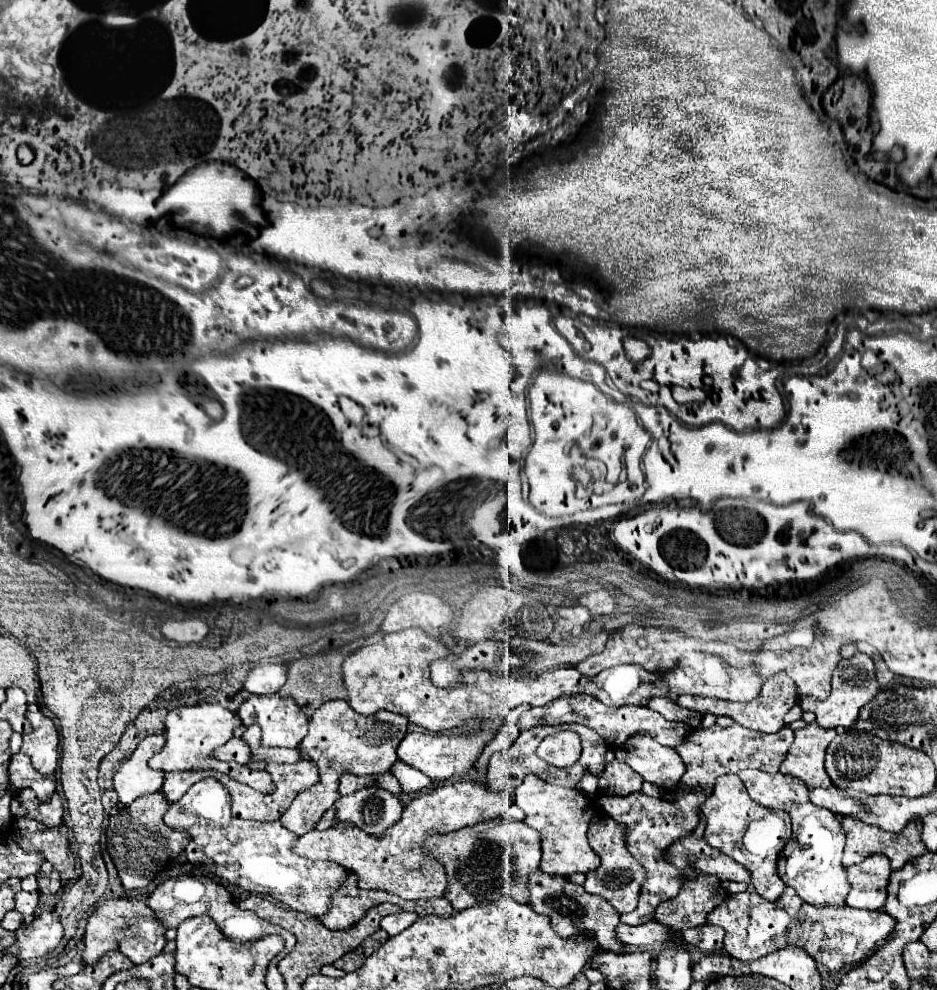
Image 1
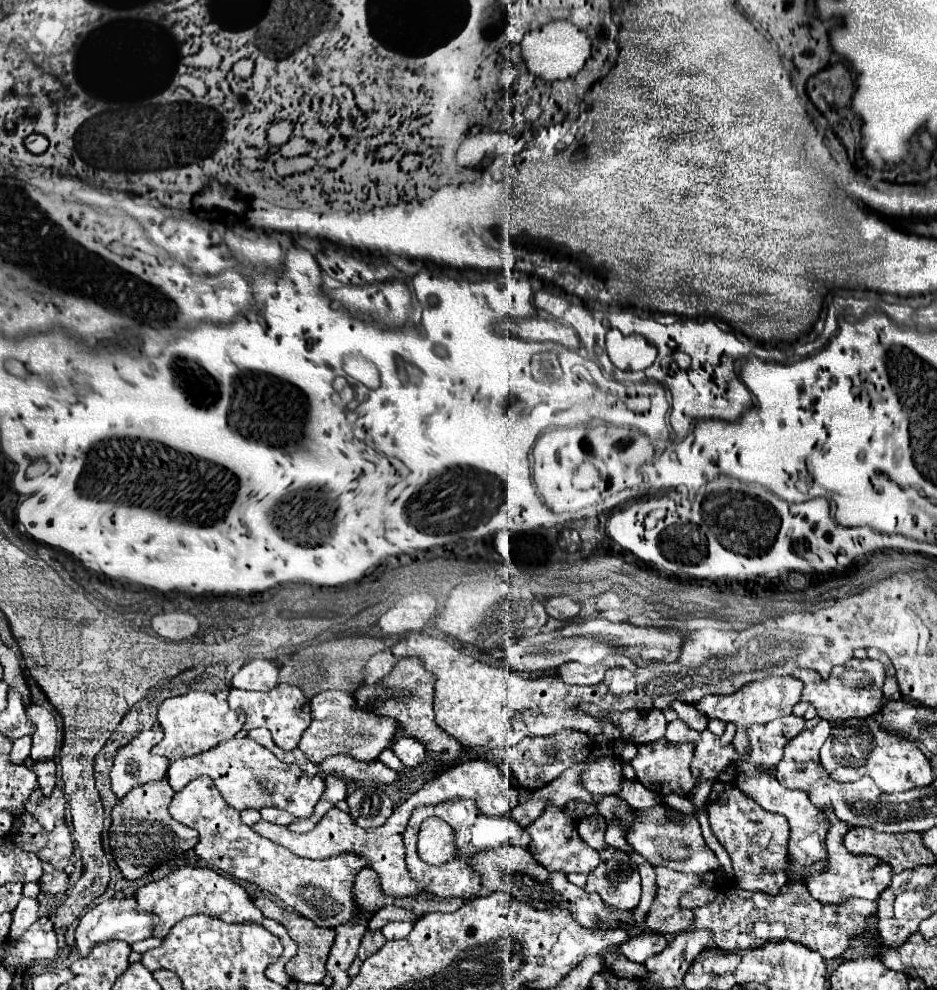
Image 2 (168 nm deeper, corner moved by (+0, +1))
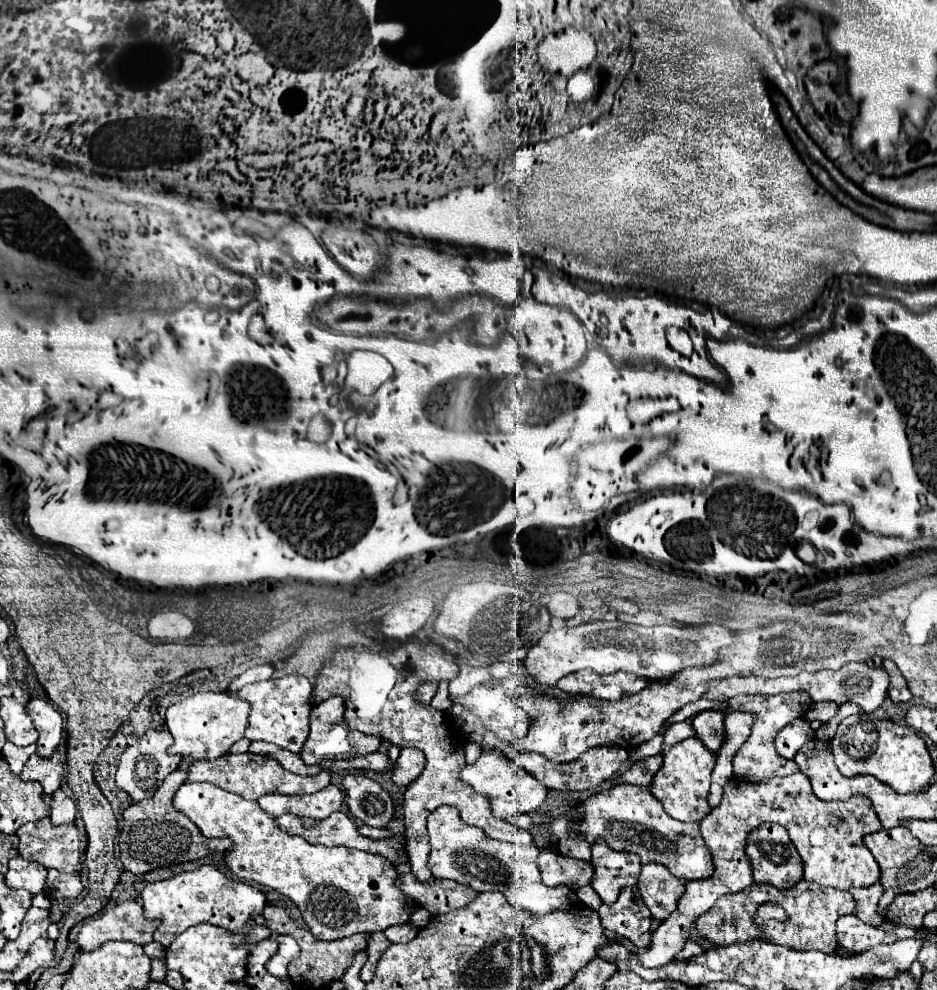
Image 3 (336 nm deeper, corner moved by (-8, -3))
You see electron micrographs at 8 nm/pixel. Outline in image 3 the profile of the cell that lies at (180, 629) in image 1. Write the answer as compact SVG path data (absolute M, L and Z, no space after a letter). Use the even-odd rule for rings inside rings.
M159 612L147 622L147 630L151 638L185 640L195 632L195 626L181 612Z

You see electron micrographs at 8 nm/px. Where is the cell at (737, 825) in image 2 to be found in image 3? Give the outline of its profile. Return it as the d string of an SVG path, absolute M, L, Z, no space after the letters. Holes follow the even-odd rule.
M765 824L759 830L755 830L747 842L747 856L751 858L751 864L753 864L755 882L765 882L765 884L771 884L771 886L783 890L783 888L795 886L803 878L801 856L797 854L797 848L789 840L787 830L779 824Z

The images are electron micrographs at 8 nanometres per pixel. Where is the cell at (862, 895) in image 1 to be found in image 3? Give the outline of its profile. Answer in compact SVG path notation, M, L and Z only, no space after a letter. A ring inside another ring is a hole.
M801 772L785 778L769 778L765 782L729 780L723 788L719 806L713 808L713 812L699 824L701 834L711 850L715 872L705 880L693 880L685 884L685 894L681 896L679 908L659 924L659 928L653 932L653 944L639 956L645 968L669 964L689 940L691 924L705 914L717 902L717 898L745 890L753 884L749 858L745 858L745 842L747 836L765 822L783 824L805 862L805 878L821 888L831 886L837 890L851 890L879 882L879 866L863 844L865 834L883 830L869 798L855 796L845 802L819 800L811 792L809 778Z

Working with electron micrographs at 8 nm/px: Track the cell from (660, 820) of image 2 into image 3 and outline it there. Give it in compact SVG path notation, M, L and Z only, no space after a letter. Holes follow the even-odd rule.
M617 784L585 798L583 802L577 802L573 810L579 820L575 830L589 846L593 846L593 842L605 842L613 850L635 852L641 864L659 862L679 880L701 880L713 874L711 854L701 838L699 824L685 824L669 818L661 802L653 798L647 786Z

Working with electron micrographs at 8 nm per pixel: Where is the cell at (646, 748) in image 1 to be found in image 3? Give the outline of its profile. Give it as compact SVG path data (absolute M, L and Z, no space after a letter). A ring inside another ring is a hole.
M687 738L685 742L665 750L665 762L651 782L651 792L663 804L665 812L671 818L699 824L711 812L707 796L709 796L711 772L715 768L715 760L717 758L703 746L699 738Z

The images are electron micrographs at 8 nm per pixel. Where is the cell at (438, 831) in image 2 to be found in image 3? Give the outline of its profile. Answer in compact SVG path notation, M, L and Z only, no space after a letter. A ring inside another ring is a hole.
M439 806L427 818L427 832L431 838L431 854L427 866L435 878L449 878L461 882L463 886L473 886L477 892L501 892L513 906L535 912L547 914L553 910L569 910L579 904L573 890L567 886L549 888L541 882L541 874L537 868L537 846L521 846L491 840L481 832L477 826L469 826L461 822L455 806Z

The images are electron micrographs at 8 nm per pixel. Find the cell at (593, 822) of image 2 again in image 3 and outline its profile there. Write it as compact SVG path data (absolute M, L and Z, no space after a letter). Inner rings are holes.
M605 844L593 846L593 882L591 886L605 904L613 904L625 886L635 886L641 870L635 854L615 852Z

